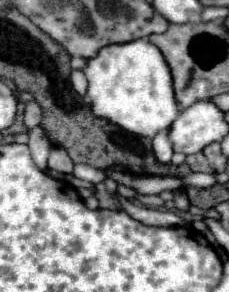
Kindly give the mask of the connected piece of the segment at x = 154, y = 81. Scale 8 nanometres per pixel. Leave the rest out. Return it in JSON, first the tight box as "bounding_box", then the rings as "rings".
{"bounding_box":[84,38,178,138],"rings":[[[138,38],[136,42],[104,46],[104,50],[100,50],[100,54],[96,54],[96,58],[86,60],[84,74],[88,78],[88,90],[86,90],[84,98],[92,106],[92,112],[98,118],[104,118],[104,120],[136,134],[136,136],[152,138],[158,130],[168,130],[170,124],[178,116],[178,106],[176,106],[174,90],[172,90],[170,68],[166,64],[164,56],[160,54],[160,50],[152,42],[148,42],[146,38]]]}

